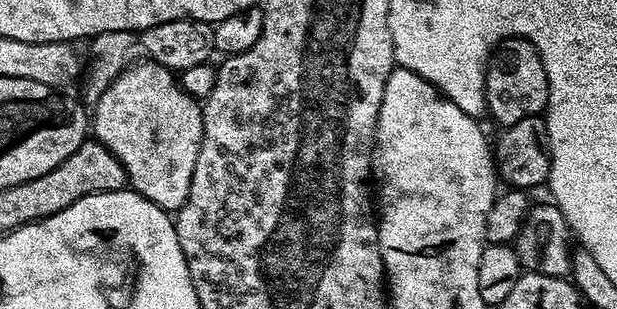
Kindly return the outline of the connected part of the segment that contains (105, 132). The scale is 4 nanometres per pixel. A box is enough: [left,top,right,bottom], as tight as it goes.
[93,59,203,211]

